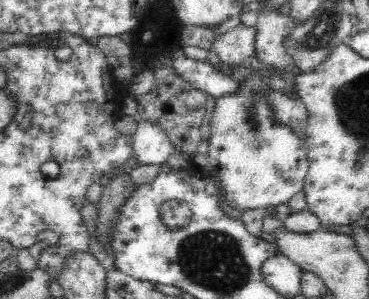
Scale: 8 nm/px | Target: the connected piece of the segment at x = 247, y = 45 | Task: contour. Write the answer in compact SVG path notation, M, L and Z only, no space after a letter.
M240 23L233 29L223 33L211 43L219 63L222 65L240 65L250 55L254 55L255 28L248 28Z

